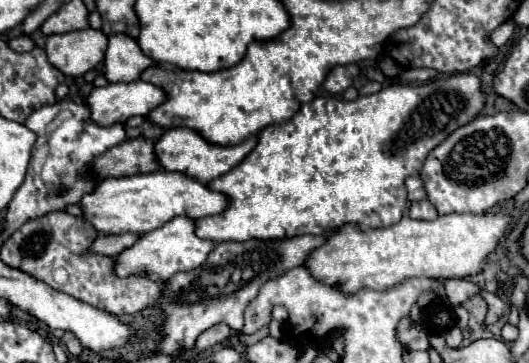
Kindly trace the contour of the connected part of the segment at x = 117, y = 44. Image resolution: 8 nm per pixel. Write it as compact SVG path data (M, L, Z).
M122 33L108 37L108 51L106 51L106 79L108 81L112 81L112 83L118 83L118 81L136 81L152 65L162 67L160 63L152 61L150 57L144 57L144 53L140 51L138 43L132 37L126 37Z

